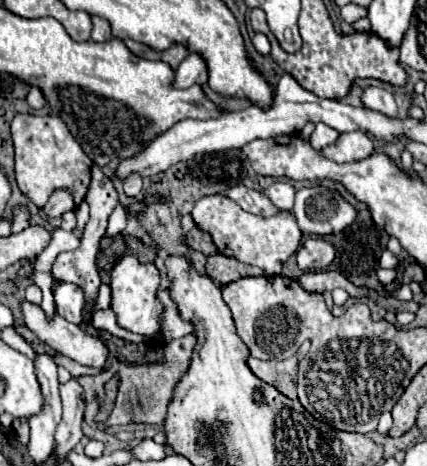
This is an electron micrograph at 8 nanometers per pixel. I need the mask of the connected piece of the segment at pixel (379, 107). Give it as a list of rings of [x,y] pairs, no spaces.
[[[367,86],[363,90],[363,106],[369,110],[377,110],[377,112],[385,112],[385,116],[397,116],[397,104],[391,92],[383,90],[383,88],[375,88],[375,86]]]

